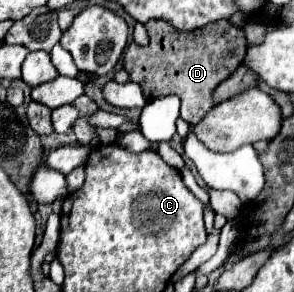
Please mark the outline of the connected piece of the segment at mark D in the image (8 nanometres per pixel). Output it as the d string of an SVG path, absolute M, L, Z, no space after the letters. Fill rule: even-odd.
M227 19L213 21L193 33L181 33L167 21L147 21L149 45L157 47L151 55L143 59L143 47L131 43L125 53L125 69L131 81L143 87L147 99L159 99L167 95L177 95L181 99L181 119L189 125L197 125L213 107L213 91L221 81L225 81L245 59L245 37L239 27L233 27ZM229 31L229 47L227 47Z

